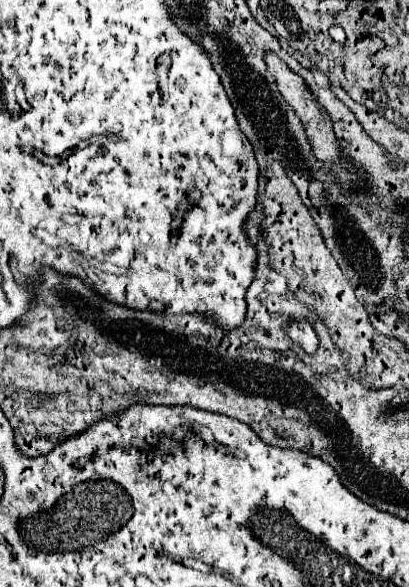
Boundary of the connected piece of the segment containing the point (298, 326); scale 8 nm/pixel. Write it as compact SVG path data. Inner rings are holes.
M292 319L286 323L286 335L290 341L300 345L308 355L314 355L316 349L320 347L320 339L314 331L314 325L308 319Z

